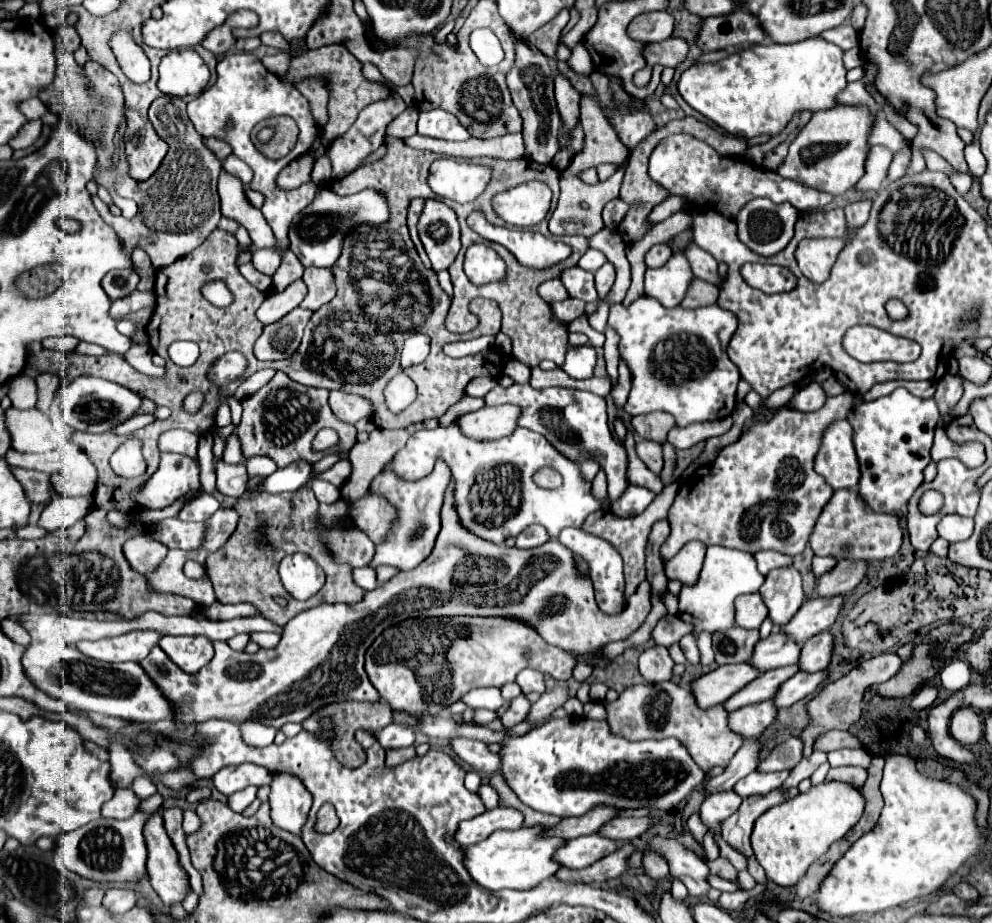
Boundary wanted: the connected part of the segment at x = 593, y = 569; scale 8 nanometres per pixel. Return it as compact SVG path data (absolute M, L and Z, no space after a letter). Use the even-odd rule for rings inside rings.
M574 527L562 529L560 535L558 535L558 541L562 545L566 545L578 557L588 561L588 565L590 565L590 579L592 579L592 585L594 585L594 591L596 591L598 607L604 613L610 613L610 615L622 613L624 607L626 607L626 601L624 601L624 573L622 573L622 557L616 553L616 549L608 541L604 541L604 539L600 539L596 535L584 533L580 529L574 529Z

